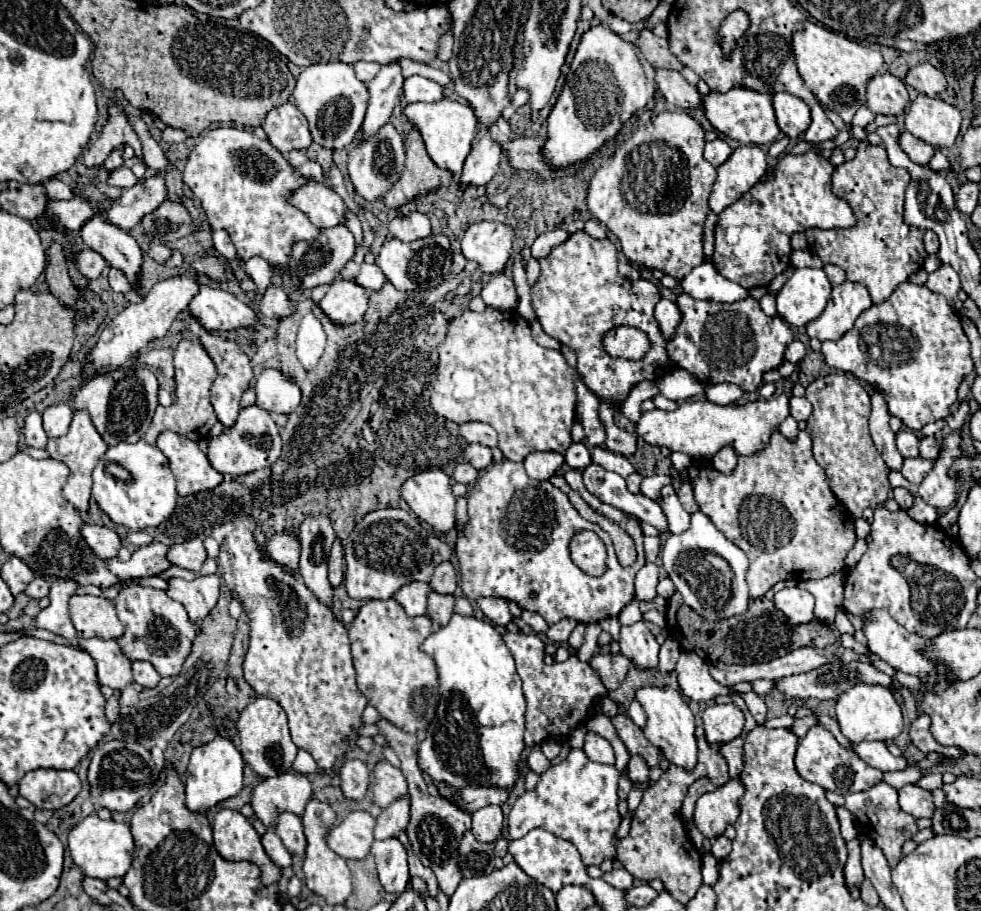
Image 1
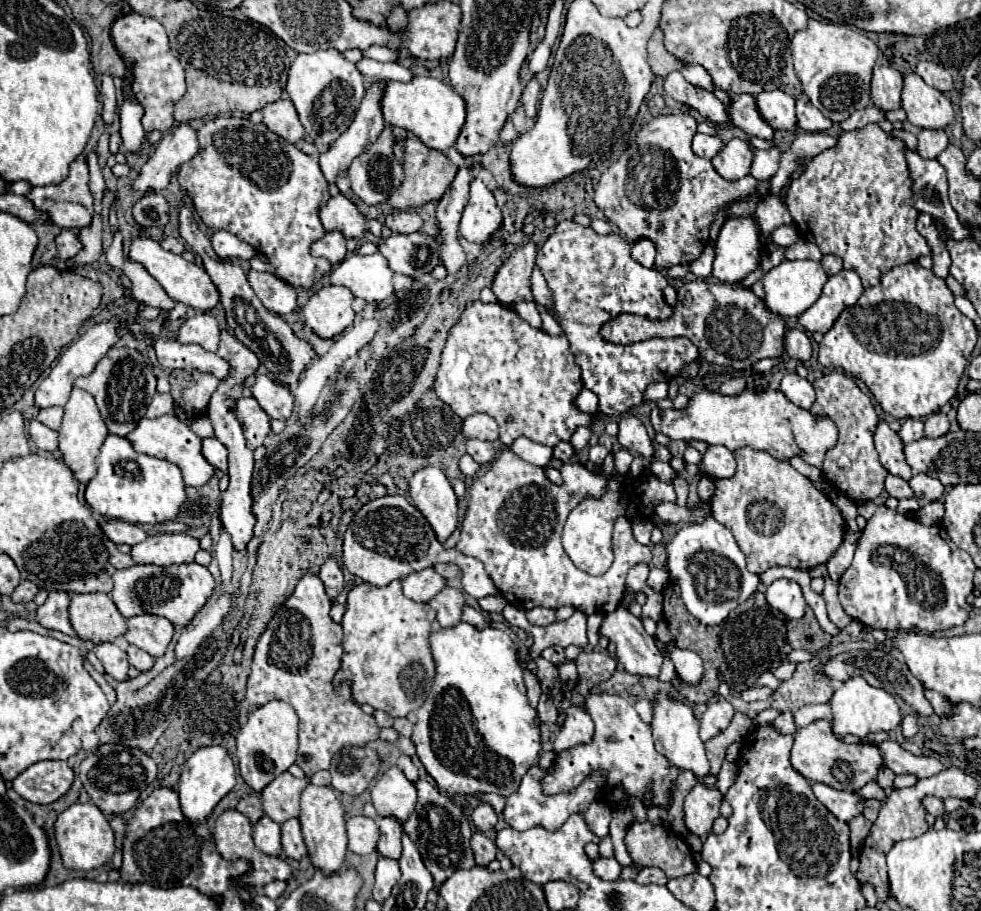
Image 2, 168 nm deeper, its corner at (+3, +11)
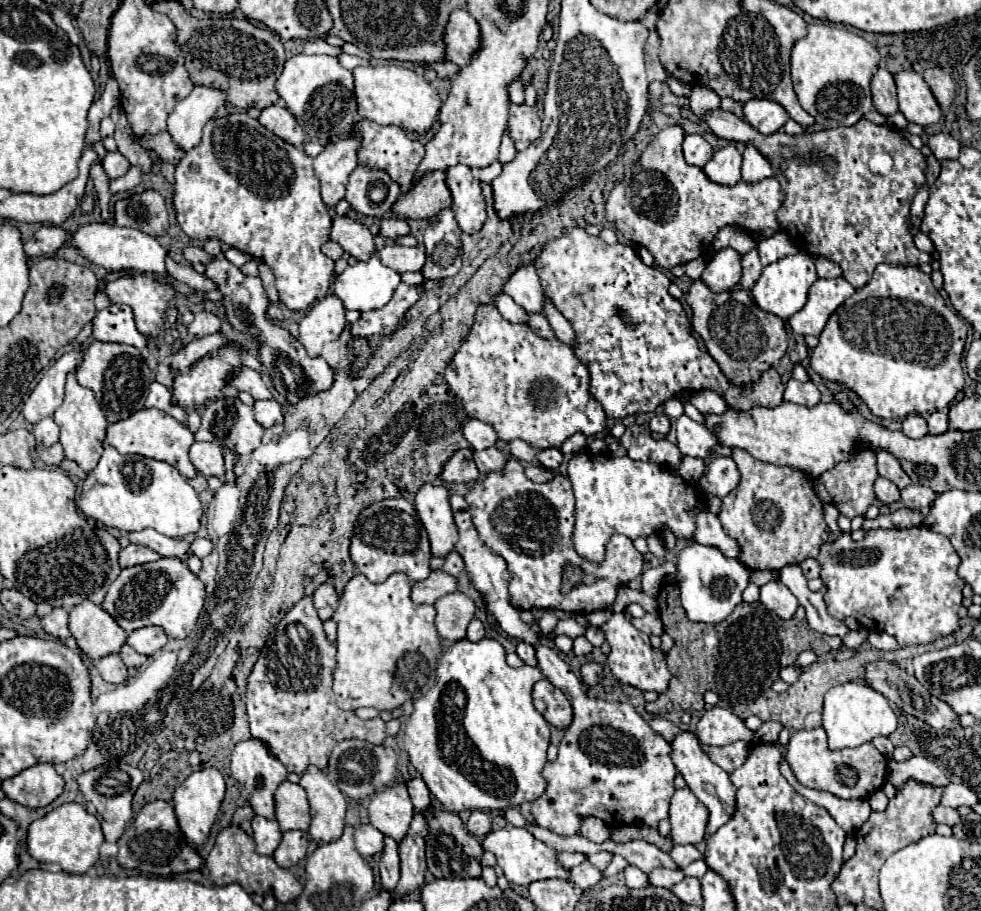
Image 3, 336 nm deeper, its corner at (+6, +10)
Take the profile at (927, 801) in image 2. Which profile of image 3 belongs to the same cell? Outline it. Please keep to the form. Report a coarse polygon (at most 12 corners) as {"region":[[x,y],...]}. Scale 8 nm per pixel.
{"region":[[952,807],[934,809],[934,821],[954,827],[960,823],[958,811]]}

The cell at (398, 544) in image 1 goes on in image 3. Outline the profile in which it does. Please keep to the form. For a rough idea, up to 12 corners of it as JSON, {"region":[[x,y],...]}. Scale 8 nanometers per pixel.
{"region":[[384,499],[356,521],[350,557],[372,583],[430,575],[412,503]]}

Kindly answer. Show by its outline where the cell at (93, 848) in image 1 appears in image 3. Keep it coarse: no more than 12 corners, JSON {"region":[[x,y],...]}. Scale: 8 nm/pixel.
{"region":[[64,803],[28,827],[38,863],[88,873],[104,843],[80,803]]}

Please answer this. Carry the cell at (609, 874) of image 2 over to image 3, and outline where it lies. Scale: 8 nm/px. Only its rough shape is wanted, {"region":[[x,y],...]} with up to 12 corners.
{"region":[[588,861],[572,867],[570,883],[580,891],[602,877]]}

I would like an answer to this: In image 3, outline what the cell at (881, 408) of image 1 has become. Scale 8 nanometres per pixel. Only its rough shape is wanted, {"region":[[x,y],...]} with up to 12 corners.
{"region":[[878,451],[878,473],[898,489],[910,485],[898,459]]}

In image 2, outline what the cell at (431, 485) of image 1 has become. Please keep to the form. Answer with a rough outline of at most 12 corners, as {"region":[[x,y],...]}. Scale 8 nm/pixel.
{"region":[[417,470],[413,504],[439,542],[457,528],[457,496],[445,472]]}

